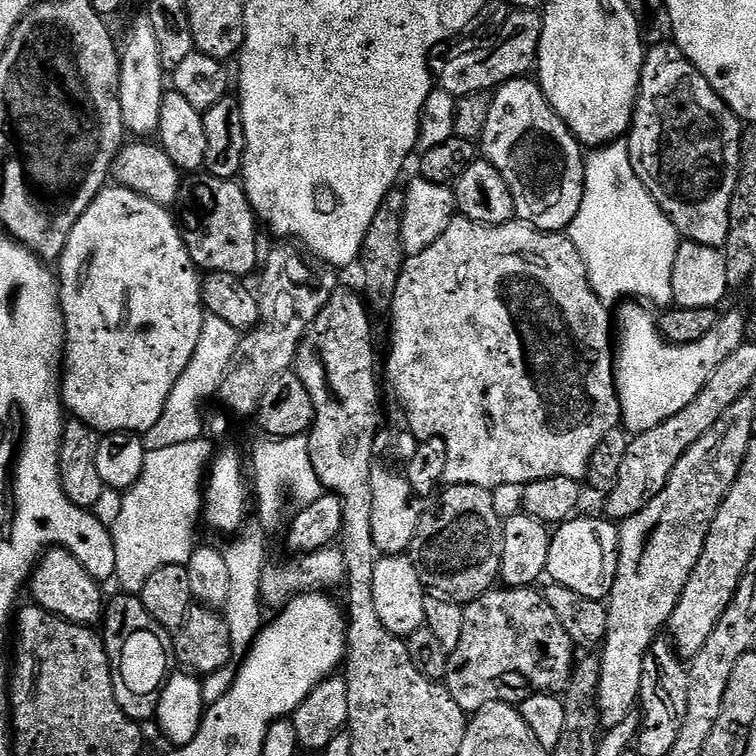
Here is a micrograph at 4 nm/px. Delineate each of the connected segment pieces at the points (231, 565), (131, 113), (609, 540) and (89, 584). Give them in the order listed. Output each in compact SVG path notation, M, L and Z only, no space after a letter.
M259 526L250 528L239 537L241 540L237 544L230 545L224 552L227 569L230 570L230 592L228 600L223 604L222 615L226 626L230 626L230 646L233 657L236 658L248 655L256 635L266 623L266 615L264 616L266 608L260 598L260 583L264 568L270 563L268 544L264 541L266 533L263 528Z
M142 14L128 32L128 45L123 45L120 57L120 105L125 129L133 137L148 138L160 127L160 111L166 95L166 73L159 52L158 38L148 14Z
M607 518L576 519L565 520L551 533L547 575L551 583L566 586L574 590L574 594L582 594L591 600L607 601L618 570L620 534L617 525Z
M49 547L44 555L36 562L36 567L32 569L30 577L30 592L32 588L32 596L35 607L44 608L47 612L52 612L62 619L70 621L72 624L83 624L85 626L96 626L101 623L106 607L106 596L100 593L101 585L86 570L86 566L82 562L78 562L78 558L74 558L74 554L70 554L67 548Z

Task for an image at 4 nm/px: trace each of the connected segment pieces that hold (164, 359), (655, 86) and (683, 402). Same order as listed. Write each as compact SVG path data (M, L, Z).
M106 186L90 202L86 214L78 218L74 230L70 230L70 238L66 242L66 250L58 261L58 283L60 286L60 308L64 311L64 359L62 361L62 403L69 413L72 412L77 421L87 424L89 428L100 434L110 432L131 432L143 434L154 426L162 415L163 407L174 384L178 382L187 363L194 355L199 335L202 334L206 309L204 299L200 293L202 283L201 273L193 264L188 247L184 245L184 238L173 213L169 209L158 206L148 196L139 196L134 190L123 186Z
M675 42L667 43L656 44L653 48L651 45L644 54L644 65L640 71L640 89L636 92L636 111L632 114L632 127L630 129L630 151L632 153L634 174L638 174L638 178L646 186L646 190L650 190L650 194L658 202L660 209L671 218L672 225L674 225L676 231L680 233L685 241L701 244L702 246L710 246L711 248L723 249L724 245L728 242L730 202L736 189L736 178L740 170L738 152L732 144L732 135L736 132L738 117L724 105L724 99L714 91L710 86L710 82L706 82L704 75L688 61L684 51Z
M624 302L619 305L620 324L618 320L618 343L614 348L614 367L616 370L616 392L620 396L620 418L623 427L629 433L654 430L666 418L674 418L696 395L706 386L706 382L718 370L721 359L710 353L711 337L698 338L693 344L669 344L660 335L658 320L655 315L647 312L649 309L640 302Z

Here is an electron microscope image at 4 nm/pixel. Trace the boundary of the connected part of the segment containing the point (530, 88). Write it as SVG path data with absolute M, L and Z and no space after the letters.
M532 78L507 80L495 89L485 130L478 139L478 148L483 159L493 164L502 178L506 178L506 186L510 186L510 194L514 198L516 216L540 232L563 233L574 222L578 206L582 206L586 156L580 141L550 106L539 83L528 79Z

